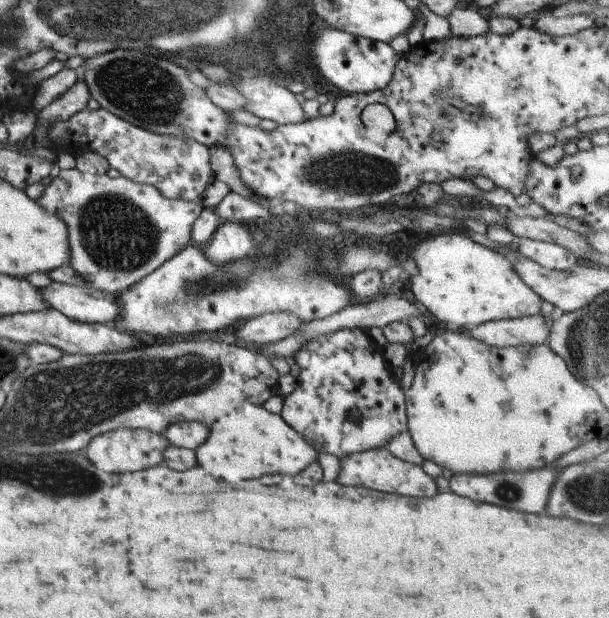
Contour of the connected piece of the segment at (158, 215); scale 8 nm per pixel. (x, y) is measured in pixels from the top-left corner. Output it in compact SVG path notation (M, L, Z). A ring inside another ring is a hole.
M77 168L59 170L33 201L66 225L70 254L68 266L82 277L83 286L110 294L131 287L191 243L191 226L203 208L199 201L168 200L149 184L137 183L123 176L81 173Z

